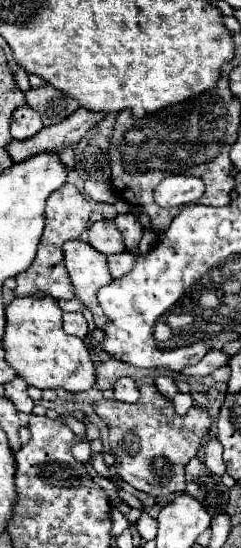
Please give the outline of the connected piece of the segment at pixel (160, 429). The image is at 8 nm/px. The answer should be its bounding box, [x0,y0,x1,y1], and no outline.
[93,385,213,497]

